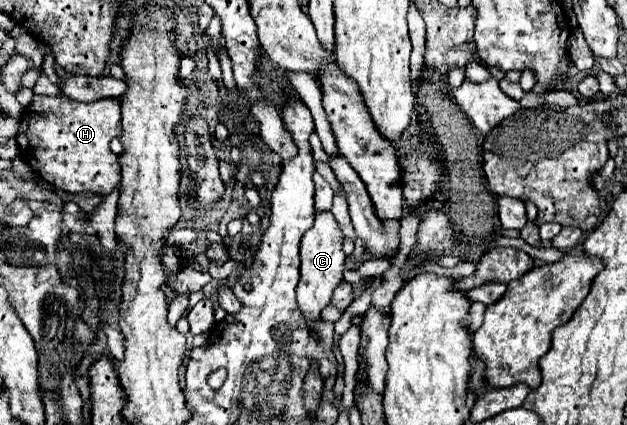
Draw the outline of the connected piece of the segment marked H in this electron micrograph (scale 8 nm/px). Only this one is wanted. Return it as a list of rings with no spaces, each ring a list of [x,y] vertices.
[[[34,95],[32,103],[22,111],[16,141],[20,147],[22,161],[26,161],[34,169],[34,173],[38,173],[54,189],[62,189],[66,193],[92,191],[106,197],[120,185],[118,155],[110,151],[110,141],[118,133],[118,99],[78,103],[68,99],[66,95]]]

